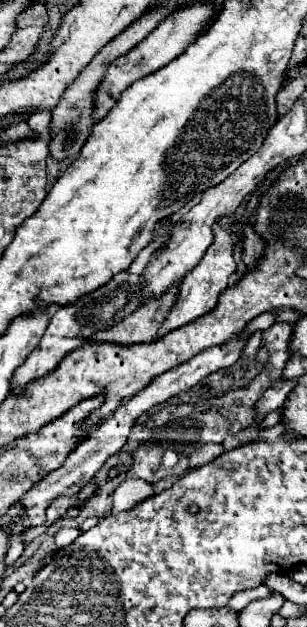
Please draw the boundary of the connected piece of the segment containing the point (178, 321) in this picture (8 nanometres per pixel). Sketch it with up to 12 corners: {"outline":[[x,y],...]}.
{"outline":[[232,234],[214,242],[180,282],[158,338],[210,312],[236,270]]}

